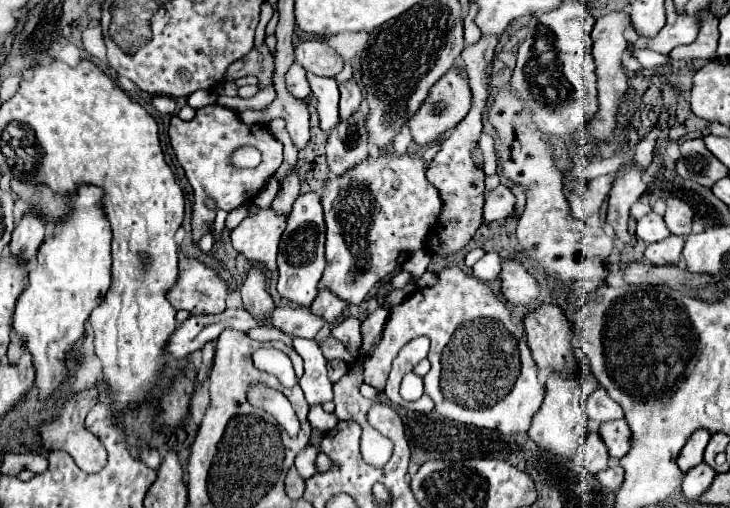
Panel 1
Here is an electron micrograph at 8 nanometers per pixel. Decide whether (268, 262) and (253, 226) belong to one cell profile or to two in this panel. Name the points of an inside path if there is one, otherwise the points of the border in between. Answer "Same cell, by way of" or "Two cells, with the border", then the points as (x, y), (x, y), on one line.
Same cell, by way of (266, 244)

